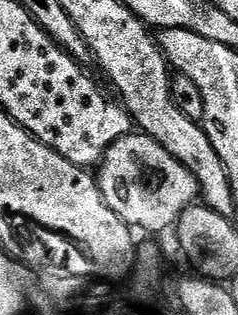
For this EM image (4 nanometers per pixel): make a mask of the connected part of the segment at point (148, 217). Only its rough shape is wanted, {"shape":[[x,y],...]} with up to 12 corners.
{"shape":[[143,133],[104,150],[98,182],[129,228],[175,228],[194,173]]}

